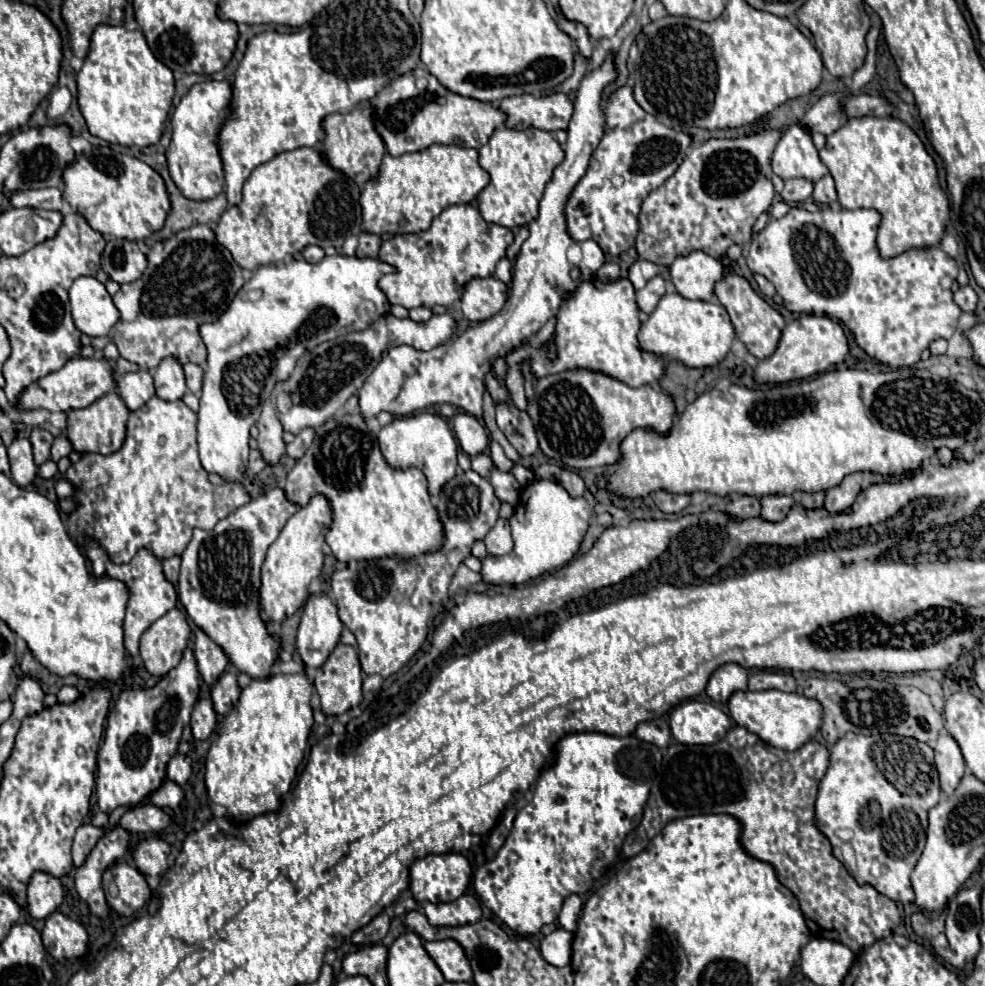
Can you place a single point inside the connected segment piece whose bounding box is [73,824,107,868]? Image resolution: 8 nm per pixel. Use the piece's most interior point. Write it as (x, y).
(88, 835)

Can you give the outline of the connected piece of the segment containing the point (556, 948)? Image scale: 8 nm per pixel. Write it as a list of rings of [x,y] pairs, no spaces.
[[[563,928],[541,940],[541,956],[553,966],[567,966],[571,962],[571,940],[573,936]]]

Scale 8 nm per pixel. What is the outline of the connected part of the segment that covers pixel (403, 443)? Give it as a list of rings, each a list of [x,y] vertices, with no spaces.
[[[431,412],[397,416],[379,432],[379,446],[393,468],[419,468],[429,482],[429,494],[437,496],[447,480],[457,472],[457,440],[445,418]]]

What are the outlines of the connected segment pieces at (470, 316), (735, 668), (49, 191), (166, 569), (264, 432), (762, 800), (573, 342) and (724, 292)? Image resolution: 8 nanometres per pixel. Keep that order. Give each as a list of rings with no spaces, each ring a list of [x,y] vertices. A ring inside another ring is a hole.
[[[489,276],[489,278],[473,278],[465,284],[461,294],[461,310],[463,316],[471,322],[485,322],[495,316],[507,300],[507,286]]]
[[[739,664],[719,666],[707,684],[707,694],[715,702],[727,702],[735,690],[747,690],[747,670]]]
[[[43,188],[43,190],[17,190],[11,194],[9,204],[15,208],[31,206],[31,208],[47,208],[47,210],[65,210],[61,190],[59,188]]]
[[[173,556],[173,558],[169,558],[169,560],[163,562],[163,574],[165,574],[165,578],[167,578],[171,584],[177,584],[179,564],[181,564],[181,560],[179,560],[177,556]]]
[[[267,400],[267,404],[263,406],[263,414],[257,420],[257,428],[259,428],[257,444],[263,460],[269,466],[279,464],[281,456],[285,454],[285,442],[283,442],[283,426],[271,400]]]
[[[741,726],[731,728],[723,740],[711,746],[687,746],[675,742],[665,750],[661,776],[653,782],[643,818],[639,826],[627,834],[619,858],[629,860],[637,856],[671,820],[685,818],[691,814],[731,814],[741,824],[741,844],[745,852],[775,868],[779,882],[785,888],[789,888],[799,900],[811,934],[815,938],[841,942],[853,952],[859,952],[863,944],[873,944],[875,940],[889,936],[899,924],[901,914],[895,902],[879,894],[875,888],[855,884],[855,880],[847,874],[843,864],[831,854],[827,838],[815,828],[813,804],[817,796],[817,782],[823,778],[823,770],[827,770],[827,760],[829,752],[817,740],[809,740],[799,750],[787,752],[769,746],[757,734]]]
[[[597,278],[581,282],[571,294],[565,294],[561,308],[557,312],[553,342],[557,356],[549,358],[549,342],[535,348],[531,344],[521,344],[513,352],[507,354],[507,372],[503,382],[511,392],[513,404],[519,410],[527,408],[525,398],[525,376],[523,366],[527,364],[533,380],[541,380],[549,374],[559,374],[567,370],[591,370],[607,374],[631,388],[651,384],[663,376],[663,364],[655,354],[649,354],[639,348],[637,332],[639,332],[639,308],[635,304],[635,290],[627,278],[619,278],[615,282],[601,282]]]
[[[725,272],[723,278],[715,284],[715,296],[717,300],[727,308],[729,316],[731,316],[731,322],[735,326],[735,334],[737,338],[747,346],[747,350],[763,360],[767,356],[771,356],[777,348],[777,342],[781,338],[781,332],[783,332],[783,326],[785,326],[785,320],[783,316],[771,308],[749,284],[747,278],[743,278],[741,274],[735,274],[735,272]]]

